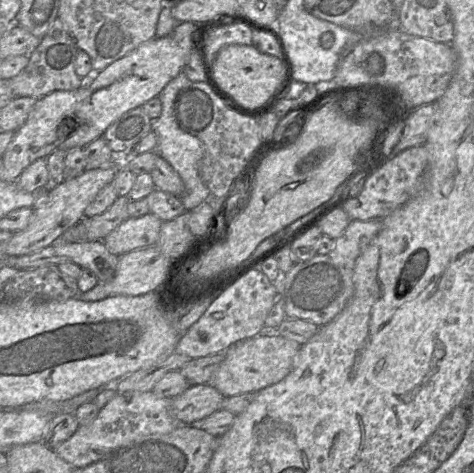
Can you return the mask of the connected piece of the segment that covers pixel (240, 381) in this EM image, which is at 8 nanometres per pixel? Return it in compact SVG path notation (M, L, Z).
M255 335L240 340L224 351L224 360L213 374L209 385L224 397L258 392L284 379L293 368L293 361L301 345L282 336Z

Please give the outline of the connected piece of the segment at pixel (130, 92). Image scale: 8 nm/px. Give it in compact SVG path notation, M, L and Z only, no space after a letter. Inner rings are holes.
M182 22L168 36L153 38L114 61L104 70L85 80L90 95L74 110L74 130L58 149L68 151L75 147L86 147L102 137L106 129L126 112L141 107L157 97L164 87L183 72L193 50L191 35L195 23Z

